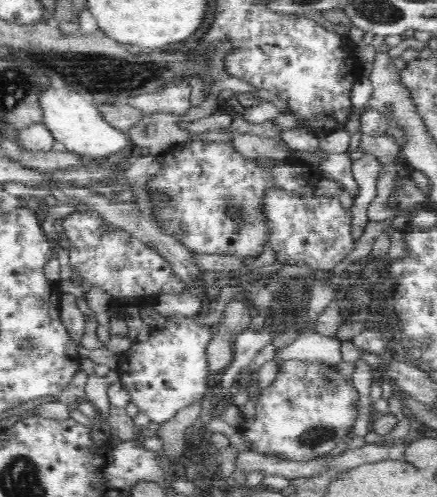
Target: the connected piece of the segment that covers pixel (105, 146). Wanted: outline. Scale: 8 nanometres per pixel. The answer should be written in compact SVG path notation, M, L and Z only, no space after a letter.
M49 86L41 92L39 105L43 111L41 122L45 123L55 140L62 142L70 153L91 161L95 158L119 156L132 149L129 134L109 125L101 110L97 109L97 104L89 102L89 98L74 90Z

